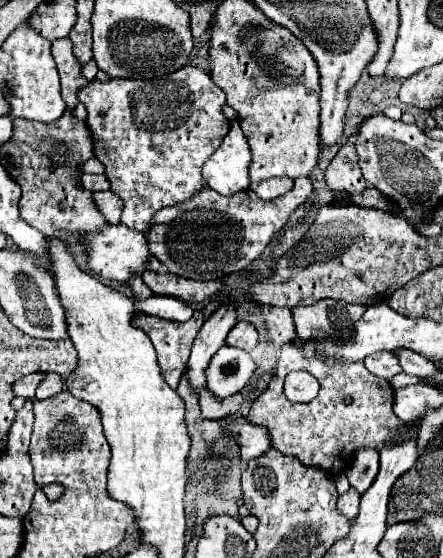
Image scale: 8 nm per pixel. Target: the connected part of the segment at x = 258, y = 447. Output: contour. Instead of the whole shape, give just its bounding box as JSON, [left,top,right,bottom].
[227,423,273,461]

